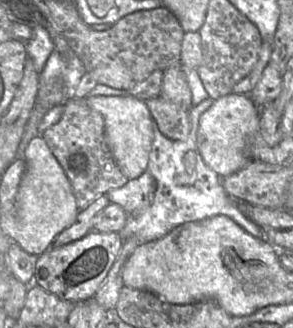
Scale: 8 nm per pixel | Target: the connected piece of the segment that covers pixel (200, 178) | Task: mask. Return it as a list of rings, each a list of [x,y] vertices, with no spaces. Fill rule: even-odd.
[[[182,67],[191,90],[191,128],[185,140],[171,140],[153,123],[153,141],[146,170],[137,178],[129,180],[122,187],[106,193],[110,203],[120,205],[126,214],[124,227],[119,231],[122,240],[135,238],[141,242],[151,242],[162,238],[174,228],[191,221],[202,220],[216,215],[232,219],[254,237],[266,239],[264,230],[239,209],[236,200],[231,198],[222,186],[222,178],[204,162],[197,147],[199,119],[214,102],[194,68]],[[194,152],[196,164],[188,169],[184,162],[185,154]]]

